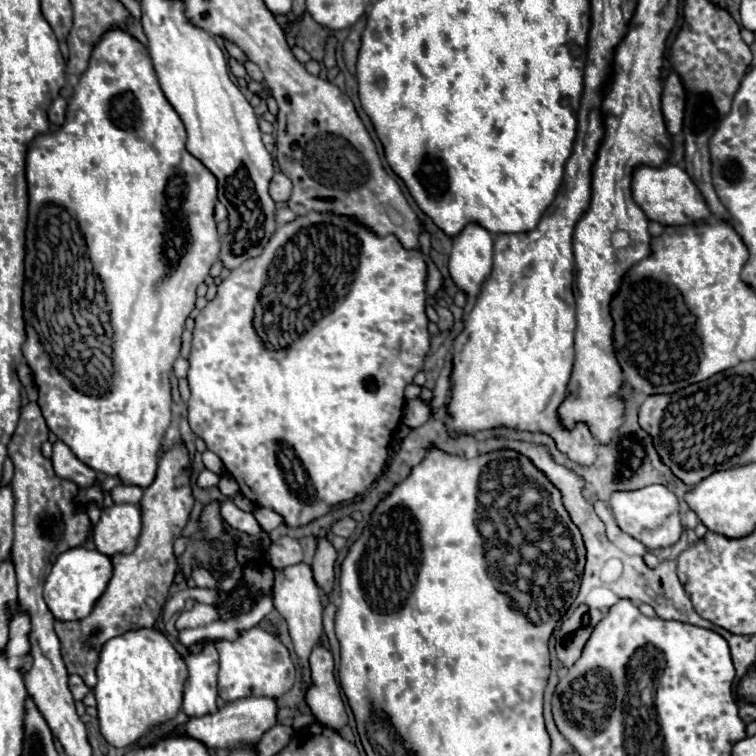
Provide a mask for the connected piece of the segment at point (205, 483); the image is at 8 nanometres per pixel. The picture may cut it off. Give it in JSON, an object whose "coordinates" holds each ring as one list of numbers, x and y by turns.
{"coordinates":[[204,469,204,471,196,477,196,485,198,485,198,487,214,487,214,485,218,485,218,479,220,479,220,477,218,477,216,473]]}

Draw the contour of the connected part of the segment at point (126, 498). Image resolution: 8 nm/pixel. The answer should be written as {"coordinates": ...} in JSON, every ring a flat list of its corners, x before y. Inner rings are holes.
{"coordinates":[[118,485,112,489,114,503,140,503,140,497,144,495,144,489,138,485]]}

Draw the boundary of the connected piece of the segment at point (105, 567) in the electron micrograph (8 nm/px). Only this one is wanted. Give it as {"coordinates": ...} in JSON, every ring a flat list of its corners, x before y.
{"coordinates":[[72,547,72,549,64,551,52,565,52,571,44,585,44,599,56,619,60,619,60,621,84,619,92,611,98,597,104,593,110,577,112,577,110,557,98,553,96,549]]}

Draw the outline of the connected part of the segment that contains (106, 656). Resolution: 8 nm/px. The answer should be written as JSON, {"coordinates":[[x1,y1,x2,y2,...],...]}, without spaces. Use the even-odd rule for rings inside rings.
{"coordinates":[[140,629,140,631,128,631,120,637,114,637,104,645,100,663,96,667,96,675,98,675,98,683,94,687,94,695,96,695,96,707,98,707,100,733,114,747,128,747,138,743,146,735,150,735,150,731,156,725,162,725,176,717,176,713,182,707,184,681,188,679,188,667,162,631]]}

